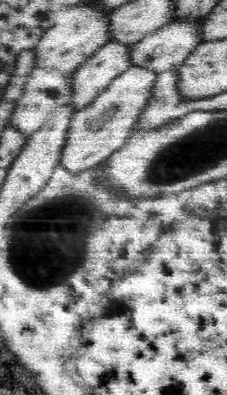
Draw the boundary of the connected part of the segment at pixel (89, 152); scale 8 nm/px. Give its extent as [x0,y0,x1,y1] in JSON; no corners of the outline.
[61,65,157,174]

